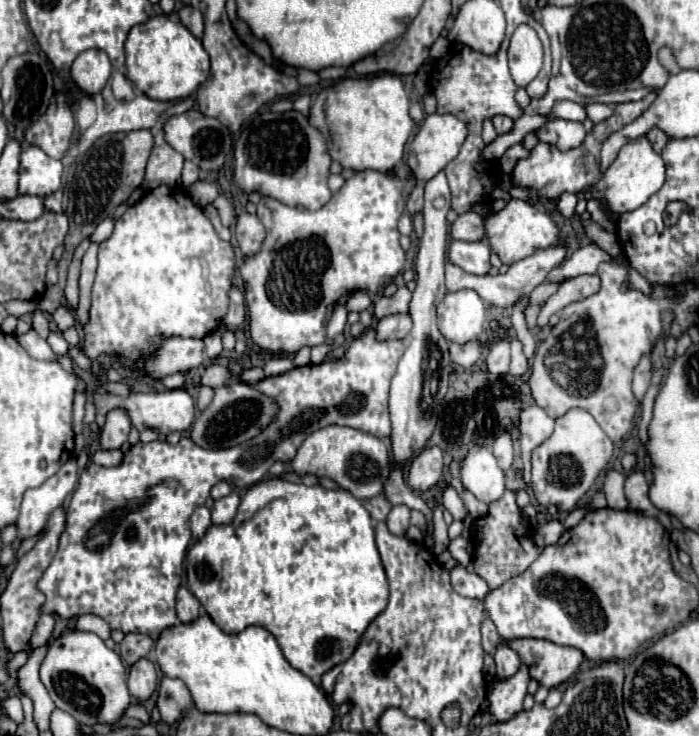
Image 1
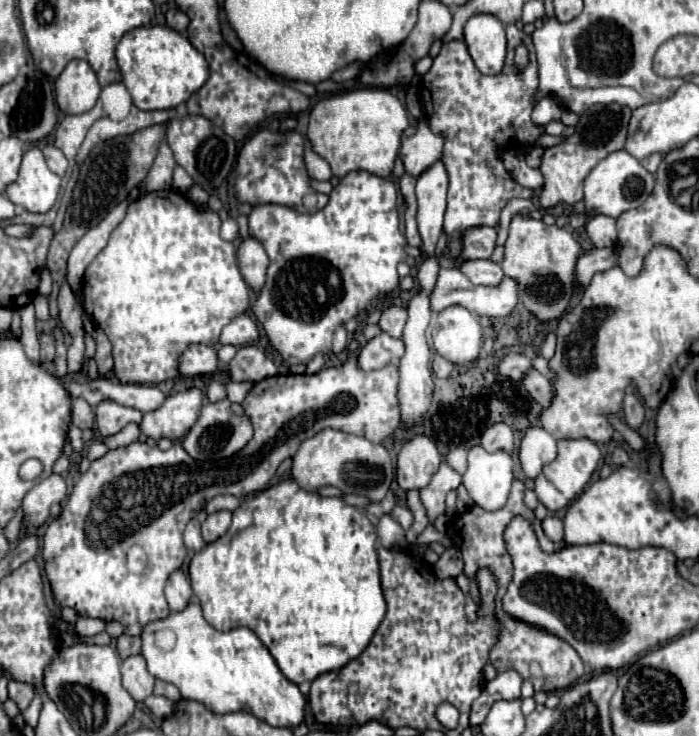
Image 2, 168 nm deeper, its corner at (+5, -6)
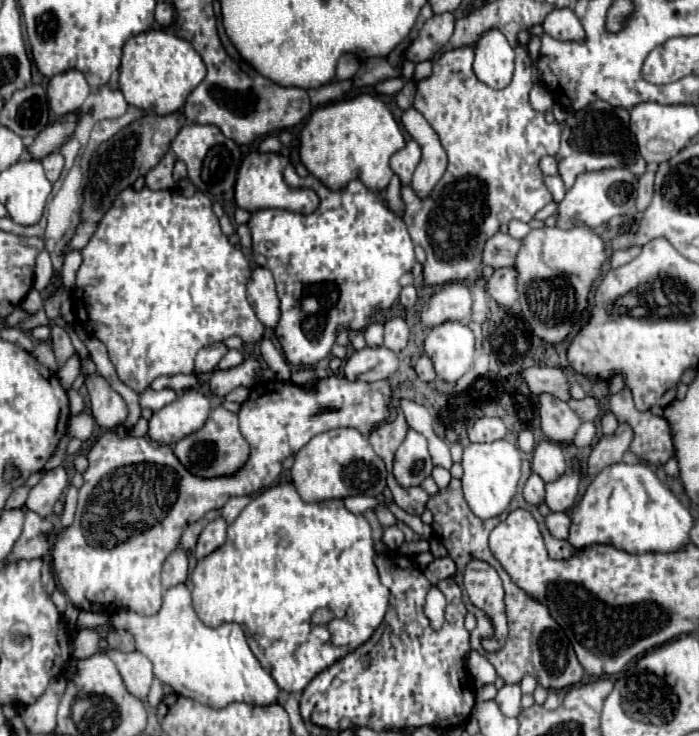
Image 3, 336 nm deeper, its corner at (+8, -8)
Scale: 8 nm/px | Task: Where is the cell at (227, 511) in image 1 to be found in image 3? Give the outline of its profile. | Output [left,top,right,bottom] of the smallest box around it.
[194,518,228,560]

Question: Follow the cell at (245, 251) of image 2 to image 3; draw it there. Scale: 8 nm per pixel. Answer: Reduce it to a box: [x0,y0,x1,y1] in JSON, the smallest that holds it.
[248,266,280,328]

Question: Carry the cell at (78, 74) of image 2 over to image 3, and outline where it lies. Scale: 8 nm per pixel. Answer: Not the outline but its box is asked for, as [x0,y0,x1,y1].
[46,70,90,116]

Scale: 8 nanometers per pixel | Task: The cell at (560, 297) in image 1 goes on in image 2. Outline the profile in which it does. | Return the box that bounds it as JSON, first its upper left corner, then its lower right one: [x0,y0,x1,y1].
[575,248,617,288]

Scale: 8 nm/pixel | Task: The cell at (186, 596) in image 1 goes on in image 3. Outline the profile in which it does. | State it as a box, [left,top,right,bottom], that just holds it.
[162,548,188,588]

